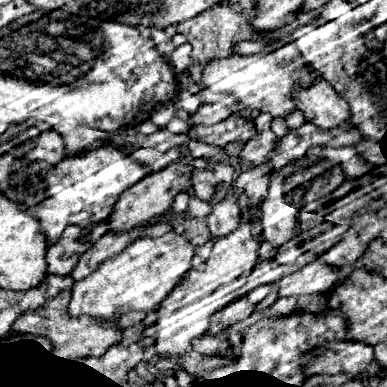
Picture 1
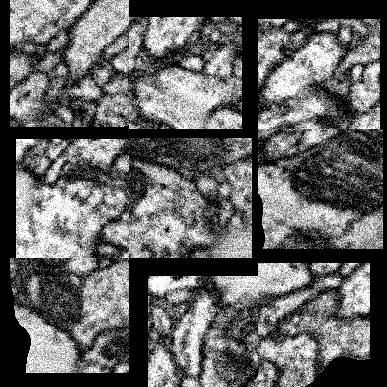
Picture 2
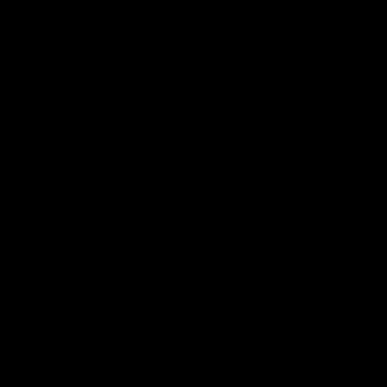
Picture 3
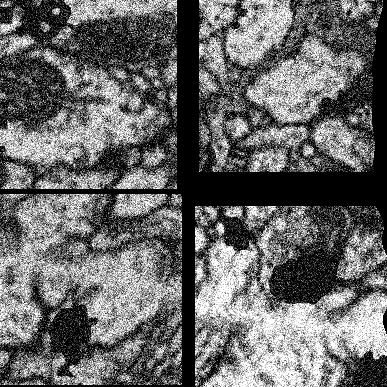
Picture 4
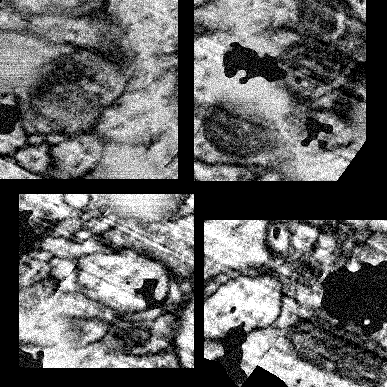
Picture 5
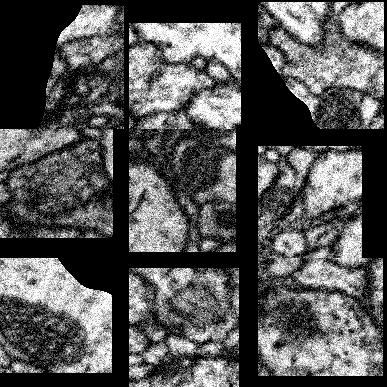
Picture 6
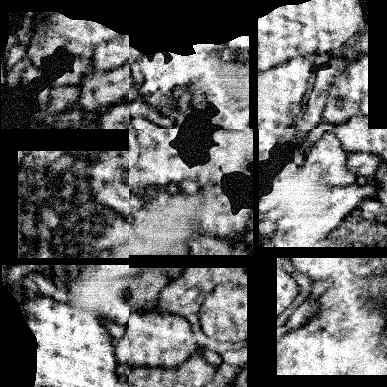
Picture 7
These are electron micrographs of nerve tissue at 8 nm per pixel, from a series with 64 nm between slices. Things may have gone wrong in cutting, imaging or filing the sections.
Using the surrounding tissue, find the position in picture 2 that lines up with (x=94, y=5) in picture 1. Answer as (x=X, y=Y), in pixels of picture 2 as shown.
(x=132, y=148)

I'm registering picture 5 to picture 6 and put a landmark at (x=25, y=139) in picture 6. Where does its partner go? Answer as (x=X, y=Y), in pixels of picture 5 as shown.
(x=95, y=130)

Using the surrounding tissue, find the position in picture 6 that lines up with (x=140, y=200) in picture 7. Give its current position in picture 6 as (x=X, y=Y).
(x=167, y=54)

